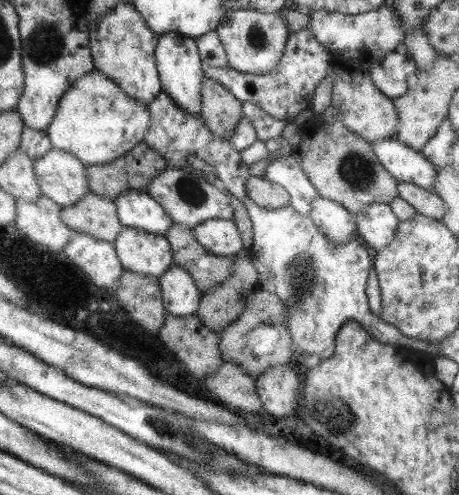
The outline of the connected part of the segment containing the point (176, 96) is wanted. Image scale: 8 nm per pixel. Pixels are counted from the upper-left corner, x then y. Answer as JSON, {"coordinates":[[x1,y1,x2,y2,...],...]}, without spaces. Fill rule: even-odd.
{"coordinates":[[177,32,159,35,155,50,162,92,167,94,188,115,199,115,202,110,204,67,194,38]]}

